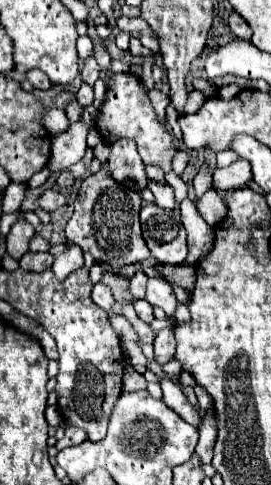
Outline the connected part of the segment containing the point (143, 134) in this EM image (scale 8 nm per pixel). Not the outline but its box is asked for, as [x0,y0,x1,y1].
[96,72,176,174]

